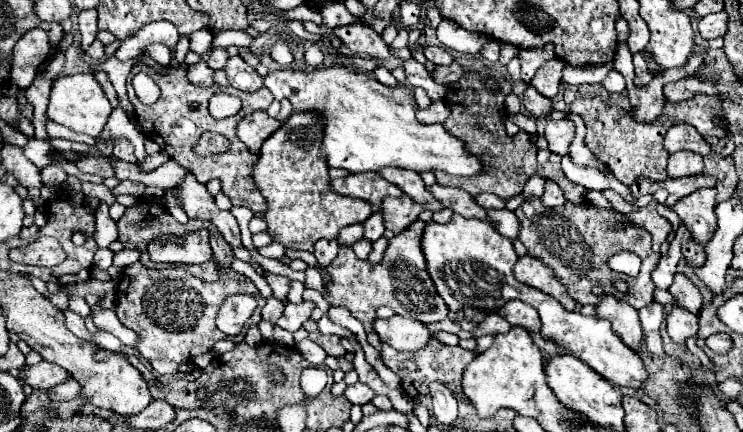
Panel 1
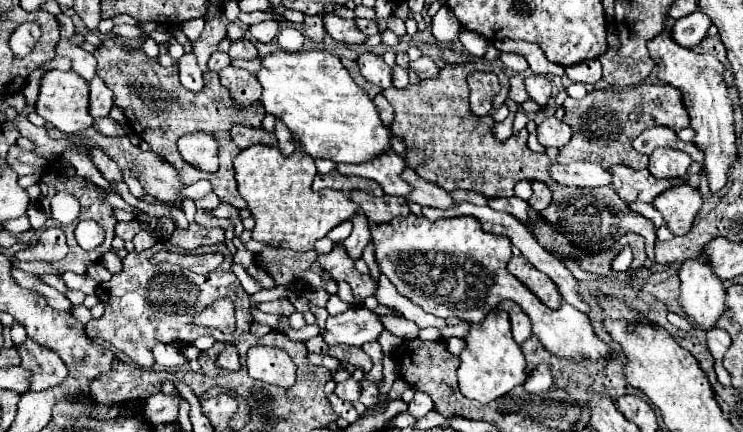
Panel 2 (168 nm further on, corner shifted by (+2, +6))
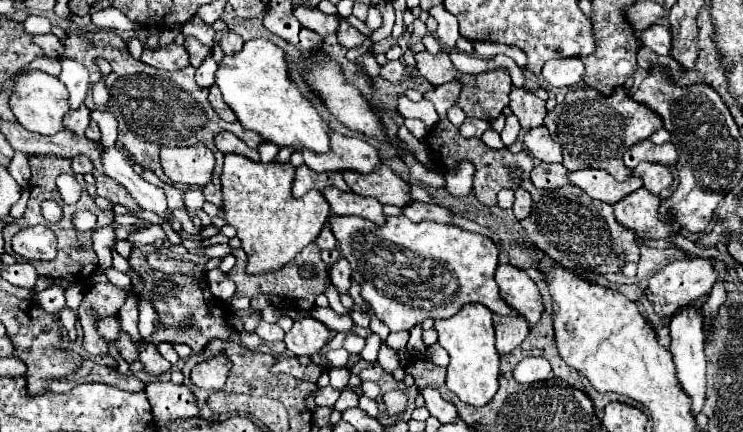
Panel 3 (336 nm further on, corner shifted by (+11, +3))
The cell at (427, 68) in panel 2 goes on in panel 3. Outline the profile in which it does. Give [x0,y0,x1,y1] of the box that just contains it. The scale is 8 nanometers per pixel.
[379,61,407,83]

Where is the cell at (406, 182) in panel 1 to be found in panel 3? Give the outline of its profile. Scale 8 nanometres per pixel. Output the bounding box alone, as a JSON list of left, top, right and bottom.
[303,133,381,173]

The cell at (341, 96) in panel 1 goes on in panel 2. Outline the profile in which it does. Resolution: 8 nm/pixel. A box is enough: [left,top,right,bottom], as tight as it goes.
[256,52,392,162]

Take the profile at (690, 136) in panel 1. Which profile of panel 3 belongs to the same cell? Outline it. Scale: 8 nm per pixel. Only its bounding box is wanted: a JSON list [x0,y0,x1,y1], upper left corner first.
[623,139,677,169]

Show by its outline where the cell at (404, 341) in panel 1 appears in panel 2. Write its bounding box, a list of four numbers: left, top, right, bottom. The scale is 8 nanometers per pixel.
[324,306,384,346]

